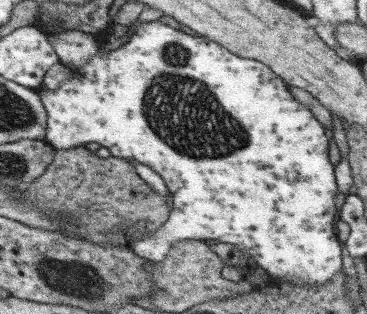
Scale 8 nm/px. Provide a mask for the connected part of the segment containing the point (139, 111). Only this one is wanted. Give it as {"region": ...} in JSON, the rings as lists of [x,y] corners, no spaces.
{"region":[[[159,20],[133,24],[131,30],[127,42],[113,52],[101,52],[97,46],[97,54],[87,64],[69,68],[69,72],[75,72],[75,80],[63,80],[55,90],[35,90],[47,110],[47,134],[43,138],[47,144],[53,148],[75,148],[95,142],[107,148],[111,158],[147,166],[165,180],[163,184],[175,204],[171,220],[155,232],[131,238],[131,252],[139,258],[161,262],[175,242],[211,240],[233,244],[241,254],[249,254],[271,278],[293,284],[329,282],[343,260],[333,234],[335,180],[333,166],[327,160],[327,138],[321,122],[307,106],[291,98],[281,78],[261,62],[239,58],[207,38],[183,34]]]}

